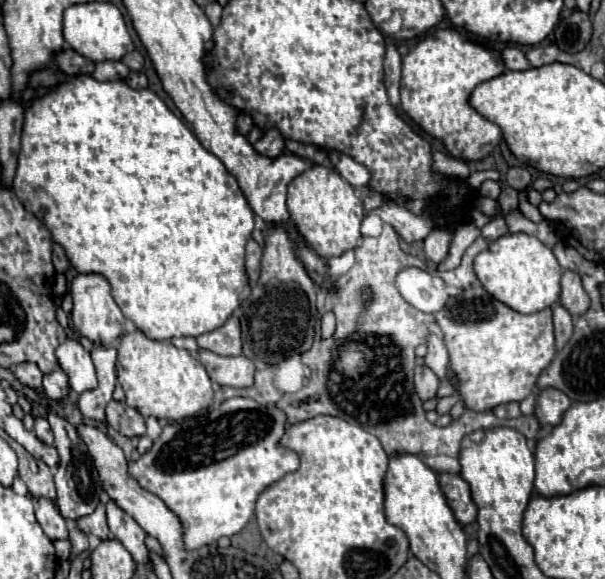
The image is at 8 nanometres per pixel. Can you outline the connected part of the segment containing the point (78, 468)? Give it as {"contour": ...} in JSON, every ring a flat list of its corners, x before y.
{"contour":[[50,413,48,415,48,423,52,427,54,439,56,439,56,449,60,453,60,467,54,475,56,481,56,489,58,489,58,507,64,519,78,519,84,515,94,513,96,505,100,503,100,495,102,495,102,481,98,479,98,473,94,471,94,461,90,459,86,445,82,443,82,439,76,433,76,427,70,425,64,417]]}

